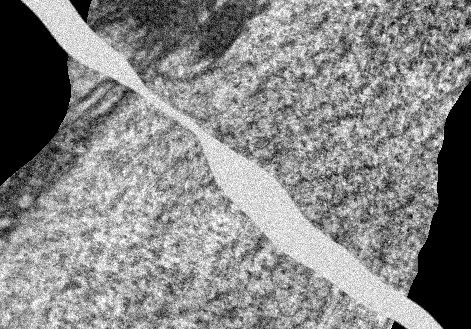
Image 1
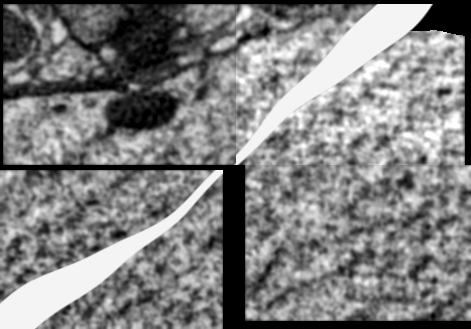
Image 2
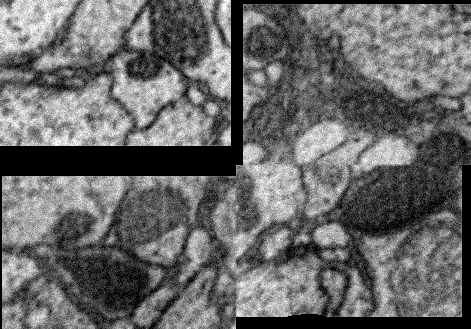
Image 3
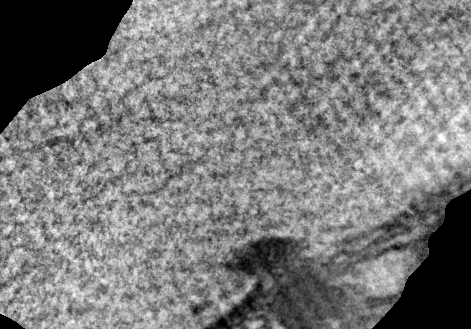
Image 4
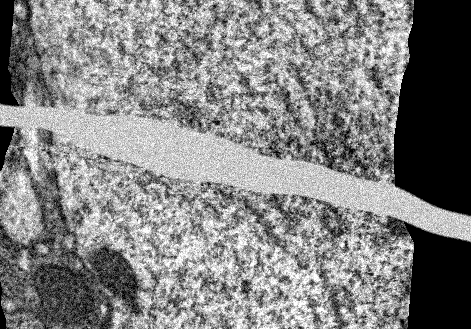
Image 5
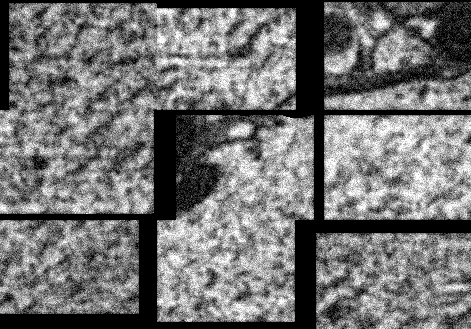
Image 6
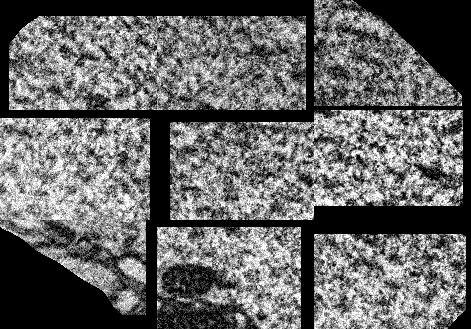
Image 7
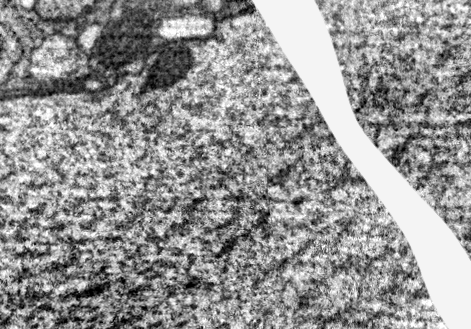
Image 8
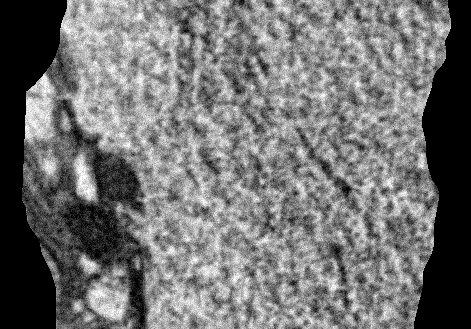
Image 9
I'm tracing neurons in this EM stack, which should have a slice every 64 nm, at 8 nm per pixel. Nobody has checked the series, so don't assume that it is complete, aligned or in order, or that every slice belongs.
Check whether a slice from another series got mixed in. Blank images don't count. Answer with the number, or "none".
3

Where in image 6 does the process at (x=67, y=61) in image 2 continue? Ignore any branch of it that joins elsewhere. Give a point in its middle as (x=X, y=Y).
(x=400, y=50)

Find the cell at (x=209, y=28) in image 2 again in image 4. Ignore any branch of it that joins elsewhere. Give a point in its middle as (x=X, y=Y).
(x=384, y=276)

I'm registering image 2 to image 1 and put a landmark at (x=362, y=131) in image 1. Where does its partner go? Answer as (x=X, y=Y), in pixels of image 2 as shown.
(x=184, y=300)

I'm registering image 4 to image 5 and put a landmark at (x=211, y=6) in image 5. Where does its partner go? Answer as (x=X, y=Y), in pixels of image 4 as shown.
(x=379, y=27)

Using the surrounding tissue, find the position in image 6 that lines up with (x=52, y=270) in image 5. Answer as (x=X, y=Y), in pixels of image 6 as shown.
(x=188, y=132)

